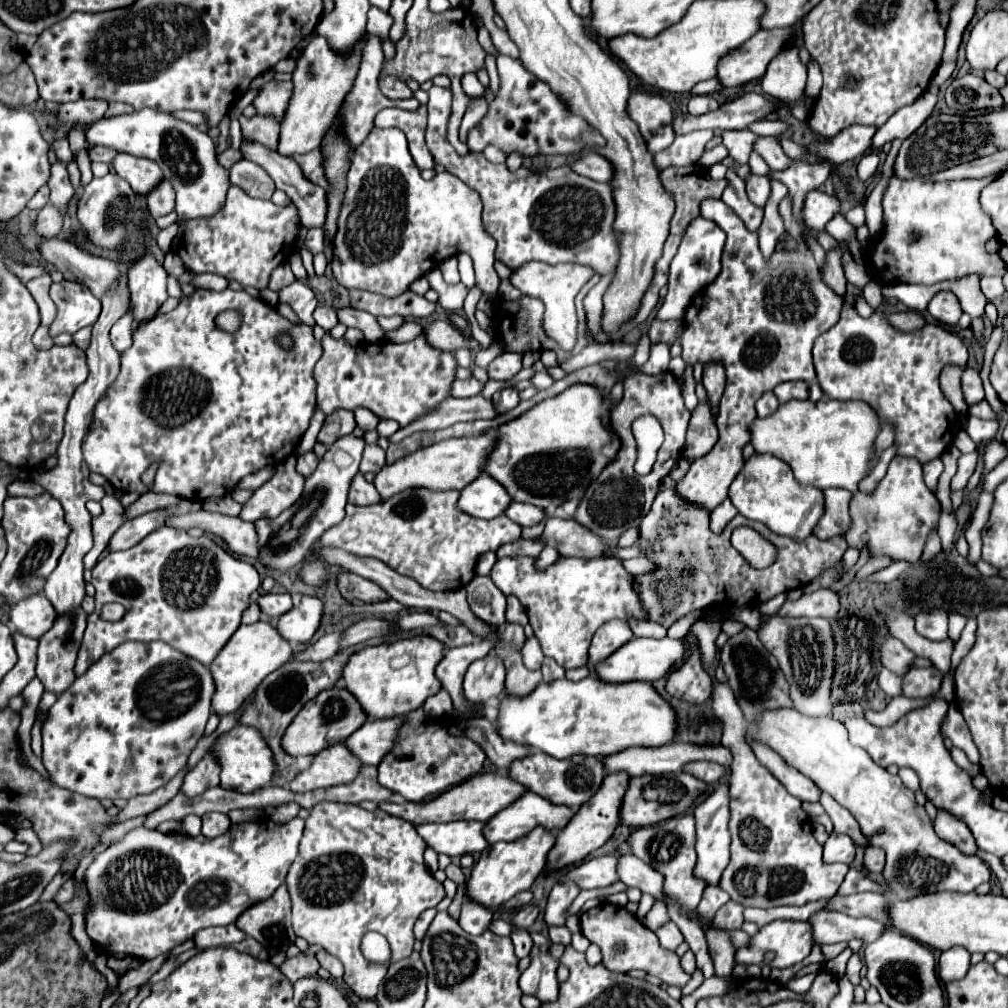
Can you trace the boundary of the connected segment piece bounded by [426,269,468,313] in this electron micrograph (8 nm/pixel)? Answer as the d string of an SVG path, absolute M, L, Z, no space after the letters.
M432 269L426 273L426 279L430 283L430 287L440 295L440 305L444 309L448 309L450 313L456 313L462 309L462 303L468 295L468 287L462 285L462 283L456 283L456 285L448 285L444 279L442 279L442 273L440 269Z

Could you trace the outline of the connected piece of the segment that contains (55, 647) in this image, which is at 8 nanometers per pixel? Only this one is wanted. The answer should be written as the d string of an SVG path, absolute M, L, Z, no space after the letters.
M74 607L68 613L58 615L54 619L52 629L46 631L40 637L36 675L40 677L40 681L44 685L44 691L50 691L50 693L60 695L62 691L66 691L74 683L74 679L76 679L76 675L74 675L74 663L76 663L76 653L78 653L80 643L82 643L84 629L86 629L86 619L88 619L86 611L82 607Z

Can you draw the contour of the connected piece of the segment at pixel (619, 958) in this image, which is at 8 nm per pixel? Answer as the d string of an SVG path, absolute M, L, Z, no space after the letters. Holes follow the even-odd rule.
M600 903L598 907L586 911L580 917L580 929L588 941L596 943L602 949L602 957L604 957L602 963L610 971L626 973L630 969L640 969L640 971L646 971L648 975L662 979L668 985L676 985L676 987L684 987L692 979L692 975L682 971L678 955L674 951L662 949L658 943L658 937L648 927L644 927L636 919L636 915L628 913L624 907L618 907L612 903ZM620 943L624 945L624 949L618 949Z

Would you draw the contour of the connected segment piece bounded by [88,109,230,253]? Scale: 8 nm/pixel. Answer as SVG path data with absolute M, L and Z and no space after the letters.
M142 109L130 115L118 115L108 119L98 119L88 129L90 145L106 145L120 153L130 153L136 157L146 157L158 163L164 171L164 177L172 183L176 191L176 215L178 219L162 229L156 237L164 253L168 253L182 221L192 217L212 217L222 209L226 193L230 189L228 169L224 169L216 159L216 147L212 139L200 131L196 125L190 125L182 119L176 119L172 113L162 113L156 109Z

